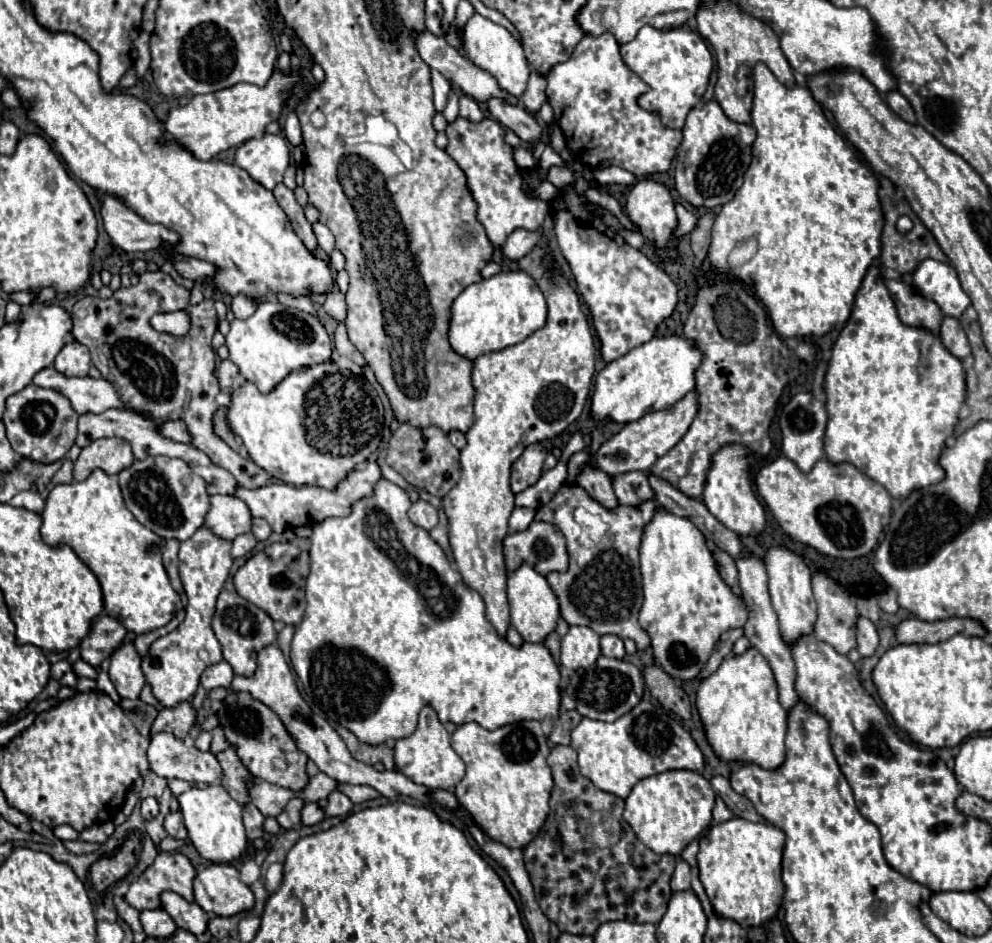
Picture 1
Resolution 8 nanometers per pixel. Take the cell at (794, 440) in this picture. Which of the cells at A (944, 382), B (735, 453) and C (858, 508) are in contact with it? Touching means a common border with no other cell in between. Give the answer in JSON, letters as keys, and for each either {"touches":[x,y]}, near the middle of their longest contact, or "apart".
{"A":{"touches":[825,427]},"B":"apart","C":{"touches":[798,467]}}

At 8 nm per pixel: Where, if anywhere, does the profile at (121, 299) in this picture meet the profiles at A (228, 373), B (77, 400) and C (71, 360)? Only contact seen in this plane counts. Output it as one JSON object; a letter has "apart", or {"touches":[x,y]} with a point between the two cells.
{"A":{"touches":[216,376]},"B":{"touches":[115,390]},"C":{"touches":[86,347]}}

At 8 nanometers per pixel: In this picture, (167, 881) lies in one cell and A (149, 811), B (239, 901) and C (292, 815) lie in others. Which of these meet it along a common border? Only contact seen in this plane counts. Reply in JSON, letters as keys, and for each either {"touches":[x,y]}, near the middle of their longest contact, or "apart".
{"A":"apart","B":{"touches":[192,885]},"C":"apart"}

